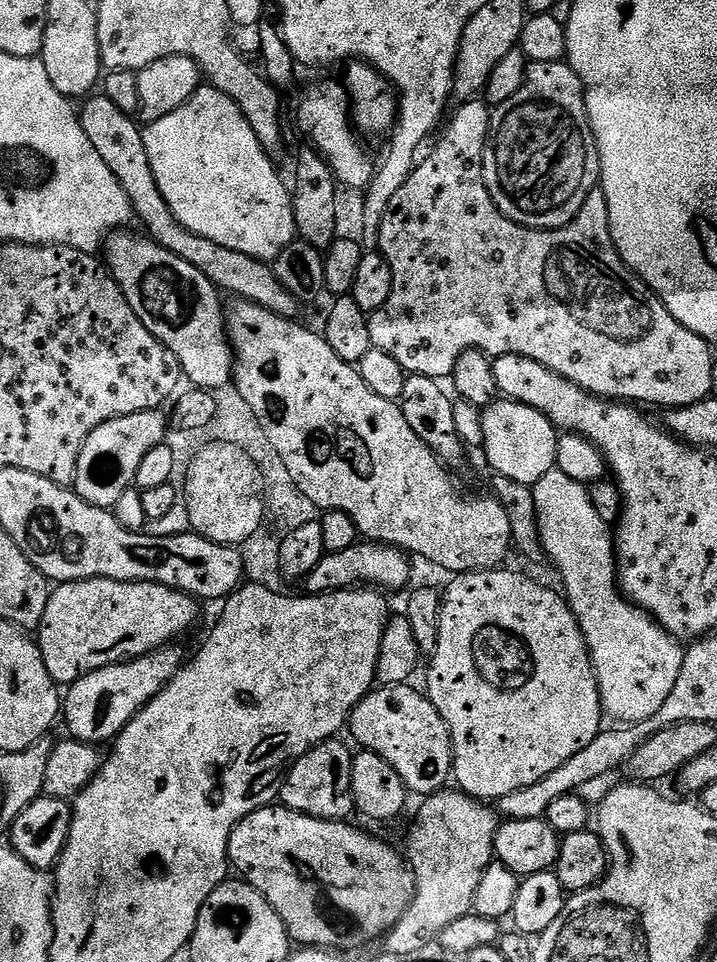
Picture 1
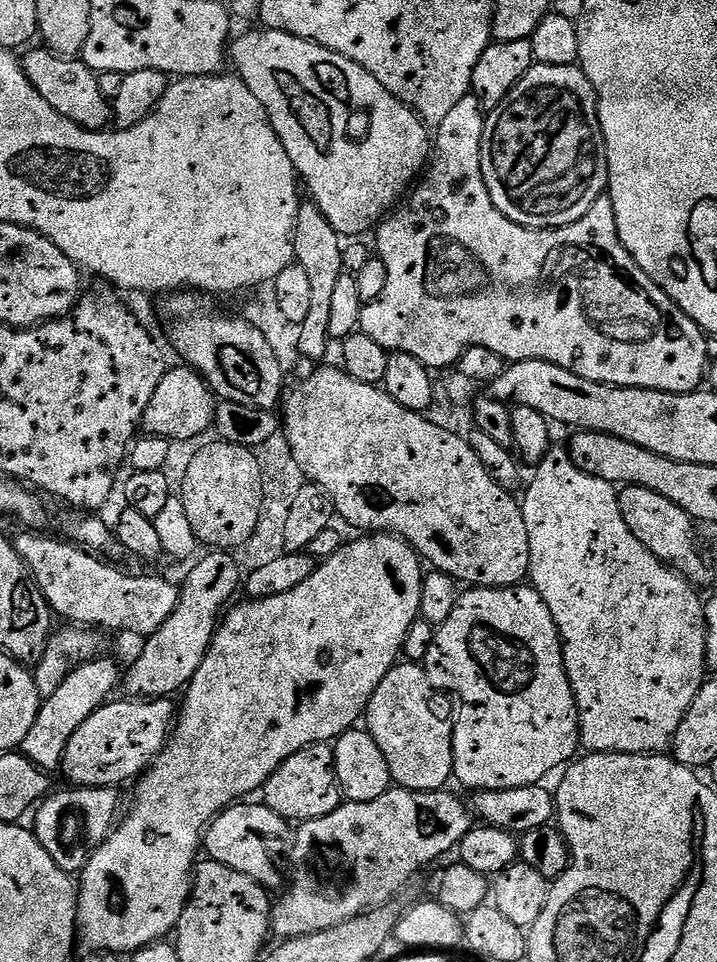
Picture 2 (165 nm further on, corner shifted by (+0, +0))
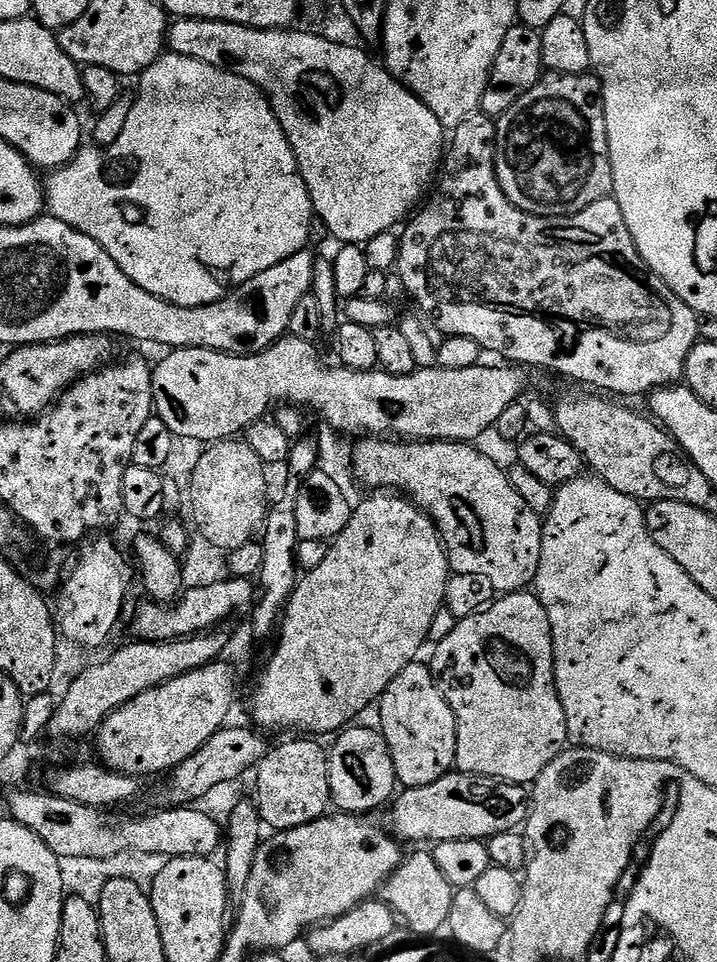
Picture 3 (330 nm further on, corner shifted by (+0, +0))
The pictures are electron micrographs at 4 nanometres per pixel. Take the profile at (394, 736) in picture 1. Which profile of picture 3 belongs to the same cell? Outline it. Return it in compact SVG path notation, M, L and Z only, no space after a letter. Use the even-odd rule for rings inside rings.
M420 663L406 666L378 701L378 728L390 750L396 779L404 788L430 786L456 768L456 711L448 705L433 669Z

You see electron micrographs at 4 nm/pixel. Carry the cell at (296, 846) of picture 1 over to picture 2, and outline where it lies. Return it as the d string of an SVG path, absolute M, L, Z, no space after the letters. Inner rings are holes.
M237 802L231 808L225 808L220 815L215 816L204 834L203 851L207 859L218 862L222 866L230 866L230 870L238 870L269 890L279 889L280 872L268 853L268 840L280 836L286 828L286 822L274 810L267 808L264 803Z

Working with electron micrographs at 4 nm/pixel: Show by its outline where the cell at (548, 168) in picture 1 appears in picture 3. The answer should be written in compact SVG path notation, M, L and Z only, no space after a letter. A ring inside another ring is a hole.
M561 72L541 75L539 82L496 120L495 149L498 182L506 198L530 214L569 216L578 210L586 210L586 206L594 202L609 199L612 196L612 163L599 76Z

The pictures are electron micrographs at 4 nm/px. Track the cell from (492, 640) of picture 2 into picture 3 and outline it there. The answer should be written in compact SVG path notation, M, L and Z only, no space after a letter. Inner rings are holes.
M528 590L510 592L492 601L482 612L475 612L465 620L457 620L454 630L442 643L435 645L436 657L430 660L431 667L438 677L441 692L448 700L448 705L456 711L456 768L468 772L472 776L489 776L495 780L507 780L510 784L535 785L536 779L558 758L561 752L569 747L566 730L566 710L562 710L562 702L558 698L558 690L554 682L554 642L550 630L550 618L542 606L540 597Z

